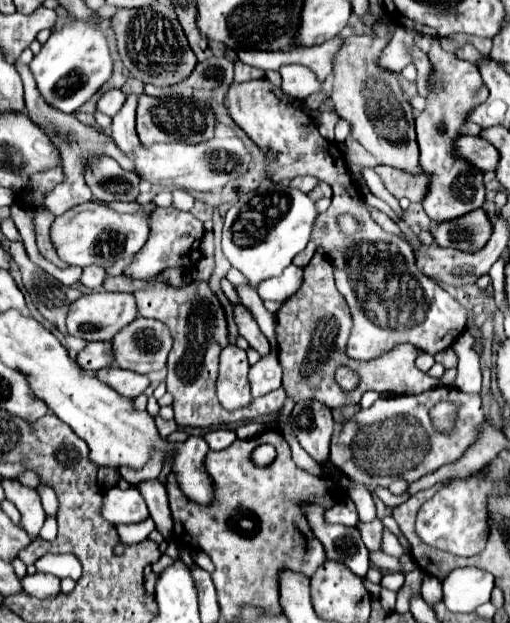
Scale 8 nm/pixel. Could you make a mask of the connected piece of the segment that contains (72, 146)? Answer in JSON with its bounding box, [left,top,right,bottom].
[17,65,131,215]

